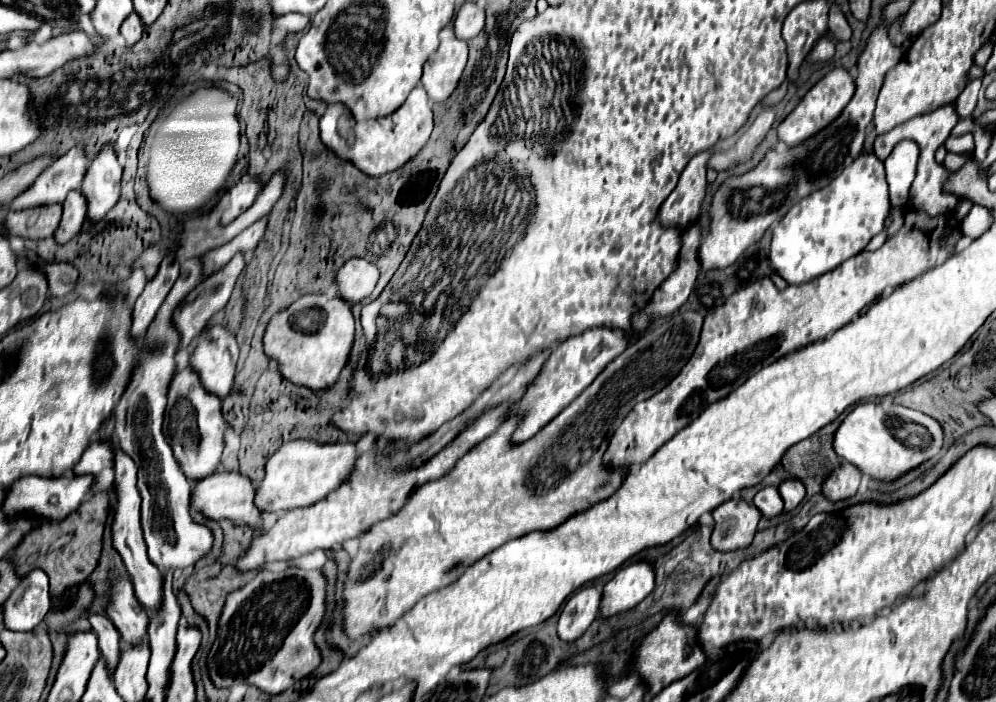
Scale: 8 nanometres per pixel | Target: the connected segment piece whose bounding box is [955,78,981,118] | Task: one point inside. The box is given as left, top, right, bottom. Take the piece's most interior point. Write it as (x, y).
(967, 99)

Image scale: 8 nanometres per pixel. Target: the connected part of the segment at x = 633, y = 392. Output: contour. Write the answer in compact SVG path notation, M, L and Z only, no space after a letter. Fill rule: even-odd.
M687 310L687 312L683 312L683 314L675 312L675 314L671 314L671 316L667 316L667 318L659 320L659 322L655 322L647 334L639 336L639 340L637 340L633 346L629 346L627 352L623 352L623 354L617 356L613 362L609 362L607 368L591 382L591 386L589 386L583 394L579 394L579 398L575 398L575 402L573 402L571 406L567 406L559 416L555 416L549 424L545 424L533 438L529 438L529 440L525 440L525 442L519 442L519 444L511 442L513 432L517 430L517 418L515 418L515 416L513 416L513 418L507 418L507 420L503 422L503 426L499 426L499 430L497 430L495 434L491 434L489 438L485 438L483 442L479 442L477 446L473 446L473 448L455 464L455 468L451 470L451 474L447 474L447 476L443 476L443 478L439 478L439 480L435 480L435 482L427 482L427 486L421 486L421 488L409 498L407 506L403 506L403 510L399 510L399 514L395 514L395 516L391 516L391 518L387 518L387 520L377 522L375 526L371 526L371 528L367 530L367 534L361 538L359 552L357 552L357 556L353 558L353 562L351 562L351 566L349 566L349 572L347 572L347 580L345 580L345 602L347 602L347 604L345 604L345 630L347 630L347 634L349 634L351 638L357 638L359 634L363 634L363 632L367 632L367 630L373 630L373 628L381 628L381 626L393 624L393 622L399 620L403 614L407 614L407 612L409 612L421 598L425 598L427 594L437 592L437 590L441 590L441 588L445 588L445 586L457 582L457 578L461 578L461 574L463 574L473 562L477 562L479 558L483 558L483 556L489 554L491 550L499 548L503 542L507 542L507 540L511 540L511 538L517 538L517 536L523 536L523 534L527 534L527 532L531 532L531 530L549 530L549 528L555 528L555 526L559 526L559 522L565 522L565 518L569 518L571 514L575 514L575 512L579 512L579 510L583 510L583 508L589 508L589 506L593 506L595 502L599 502L599 500L609 498L609 496L621 486L621 482L623 482L625 476L627 476L627 470L625 470L625 468L613 470L611 466L603 464L603 456L605 456L605 450L607 450L607 446L609 446L609 438L613 436L613 430L619 426L619 418L623 418L623 414L619 414L619 412L629 410L629 408L635 404L635 398L651 396L653 392L659 392L667 382L671 382L671 380L681 372L681 368L687 364L687 360L691 358L691 354L693 354L693 350L695 350L695 346L697 346L697 342L699 342L701 326L703 326L703 314L701 314L701 312L695 312L695 310Z

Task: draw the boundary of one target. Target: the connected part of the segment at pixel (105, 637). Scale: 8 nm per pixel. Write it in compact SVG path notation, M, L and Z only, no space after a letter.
M93 614L93 616L89 616L89 620L91 620L91 626L93 626L93 632L99 638L99 650L105 658L107 670L109 670L109 674L113 674L117 664L119 664L121 652L123 652L121 650L121 634L115 628L115 624L109 622L109 618L103 616L103 614Z

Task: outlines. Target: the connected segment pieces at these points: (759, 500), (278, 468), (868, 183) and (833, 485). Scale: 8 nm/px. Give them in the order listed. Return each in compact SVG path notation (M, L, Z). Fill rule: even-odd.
M765 486L765 488L761 488L761 490L755 494L753 504L761 510L761 514L765 514L765 516L769 516L769 518L783 512L783 500L779 498L777 486Z
M291 440L267 460L265 478L257 488L257 506L263 512L309 506L325 498L331 490L337 490L351 476L357 456L359 454L355 442L325 444L317 440Z
M861 152L859 158L843 170L831 184L799 200L773 228L769 260L771 266L789 284L809 282L847 258L859 254L869 240L883 230L889 212L889 190L885 166L875 152Z
M843 462L841 466L837 466L835 472L827 474L827 478L823 480L823 494L831 500L849 498L857 492L859 482L861 482L859 468L851 466L849 462Z

